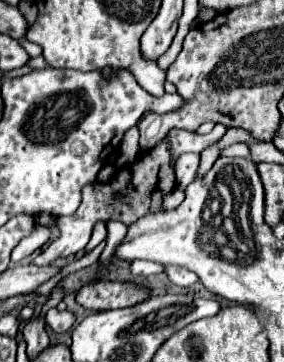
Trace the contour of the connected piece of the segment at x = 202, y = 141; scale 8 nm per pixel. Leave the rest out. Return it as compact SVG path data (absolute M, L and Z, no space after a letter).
M217 123L211 133L206 136L198 136L194 132L186 132L186 130L170 130L166 134L166 138L170 138L170 154L174 154L174 164L178 160L180 154L184 152L201 153L206 146L215 144L226 132L226 127Z

